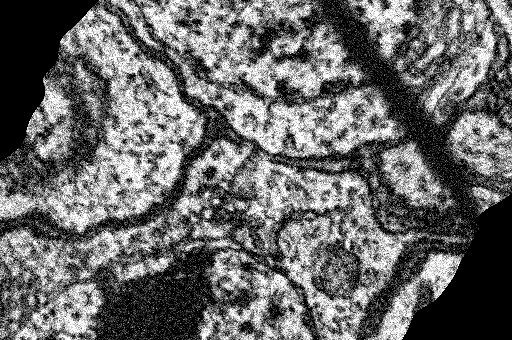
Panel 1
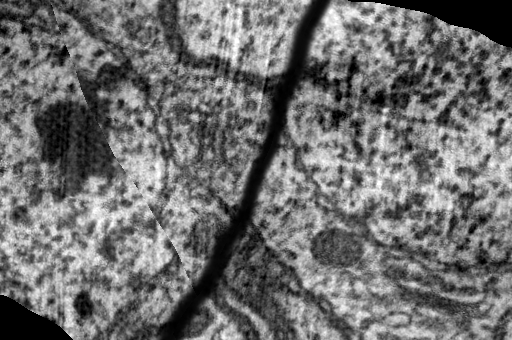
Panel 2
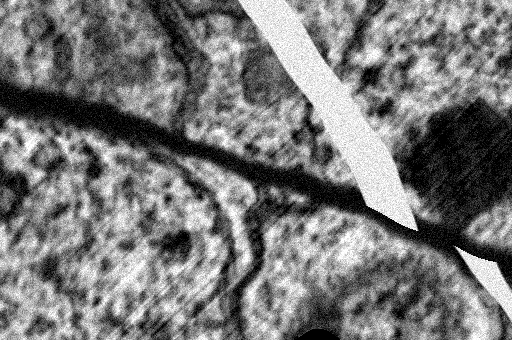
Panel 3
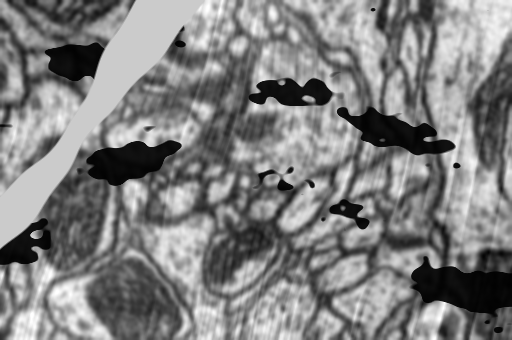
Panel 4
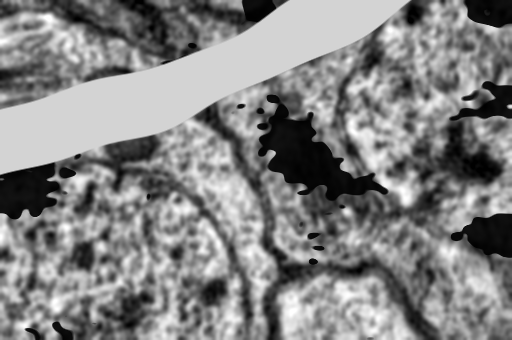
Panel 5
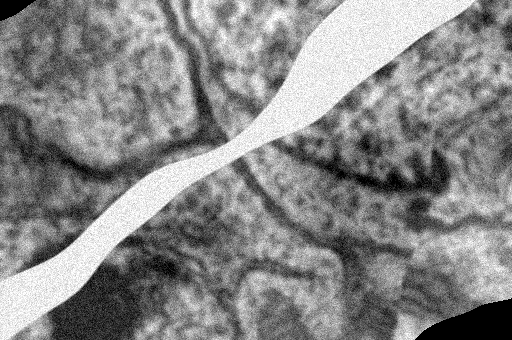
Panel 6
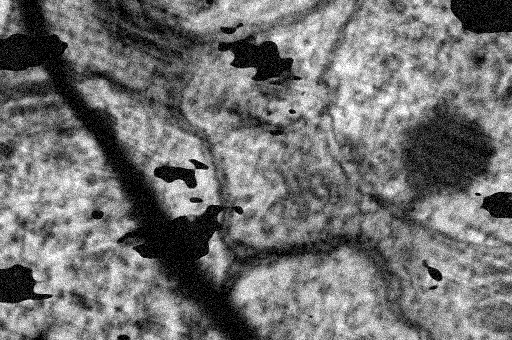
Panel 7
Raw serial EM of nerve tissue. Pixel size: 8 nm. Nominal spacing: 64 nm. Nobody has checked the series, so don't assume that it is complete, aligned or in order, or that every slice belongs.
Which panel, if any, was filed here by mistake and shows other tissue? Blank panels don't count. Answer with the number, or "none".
4

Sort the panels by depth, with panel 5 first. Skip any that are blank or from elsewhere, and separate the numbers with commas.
5, 2, 7, 6, 1, 3

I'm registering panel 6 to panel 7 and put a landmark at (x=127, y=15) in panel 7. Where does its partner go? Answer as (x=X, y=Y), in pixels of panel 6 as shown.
(x=435, y=280)

